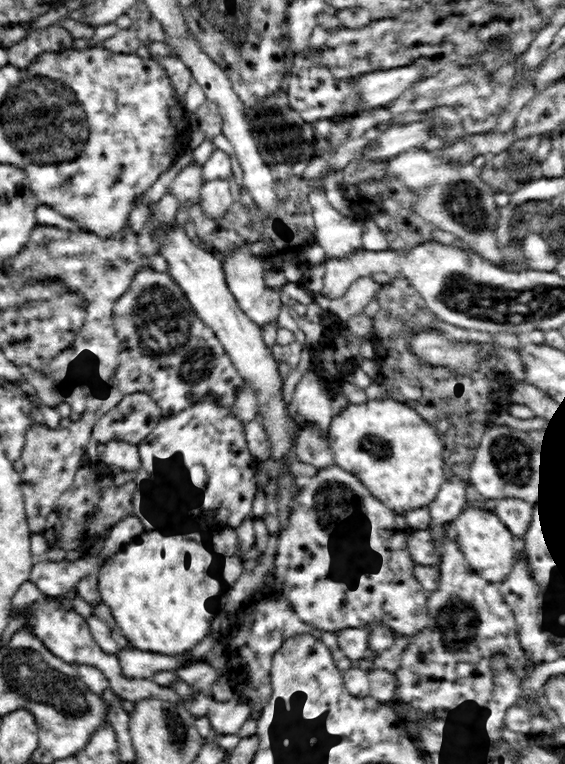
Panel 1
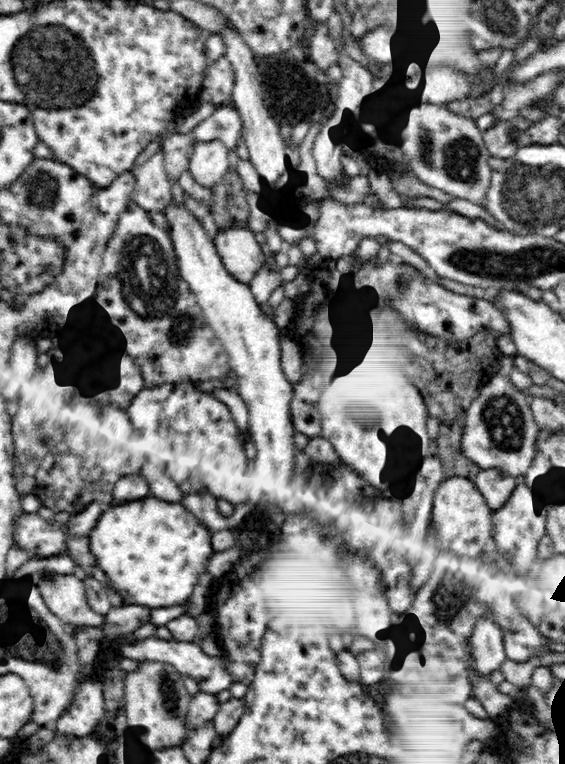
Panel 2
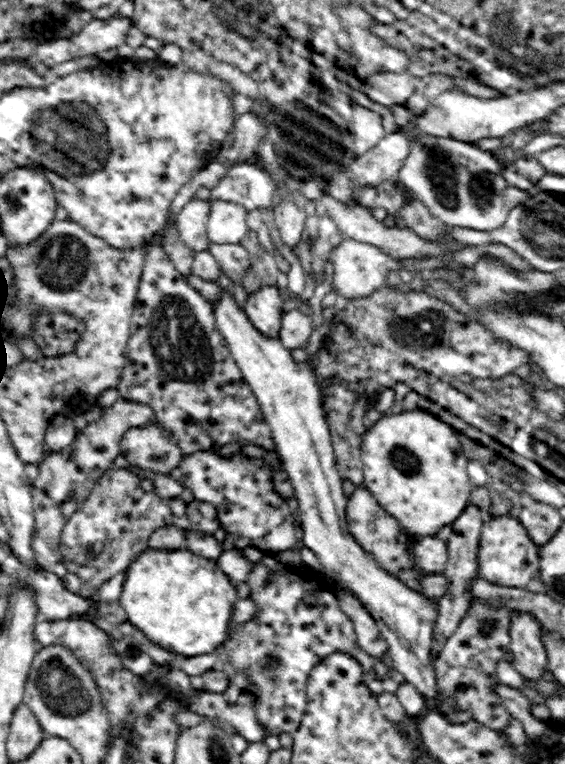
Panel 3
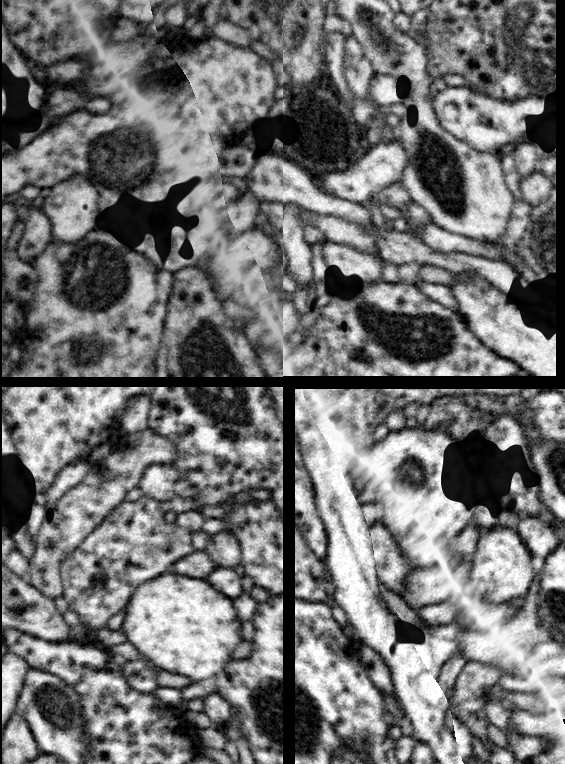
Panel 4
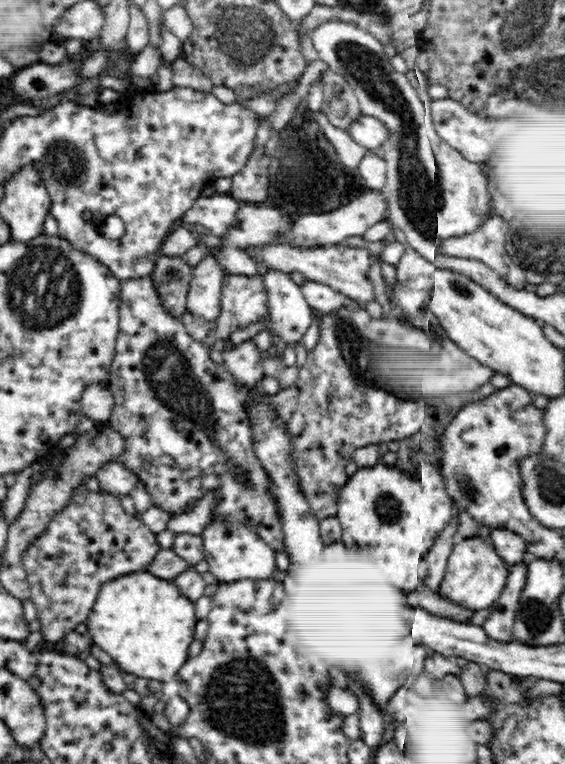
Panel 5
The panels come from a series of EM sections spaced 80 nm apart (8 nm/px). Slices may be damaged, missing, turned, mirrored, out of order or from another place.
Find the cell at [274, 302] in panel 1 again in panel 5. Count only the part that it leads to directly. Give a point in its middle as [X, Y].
[245, 365]

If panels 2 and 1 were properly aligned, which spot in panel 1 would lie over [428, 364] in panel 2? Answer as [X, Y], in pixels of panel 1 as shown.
[437, 404]

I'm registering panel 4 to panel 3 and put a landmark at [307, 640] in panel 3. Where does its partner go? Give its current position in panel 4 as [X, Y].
[328, 700]

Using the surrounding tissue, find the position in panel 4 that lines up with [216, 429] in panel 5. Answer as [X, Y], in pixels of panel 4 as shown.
[259, 438]

